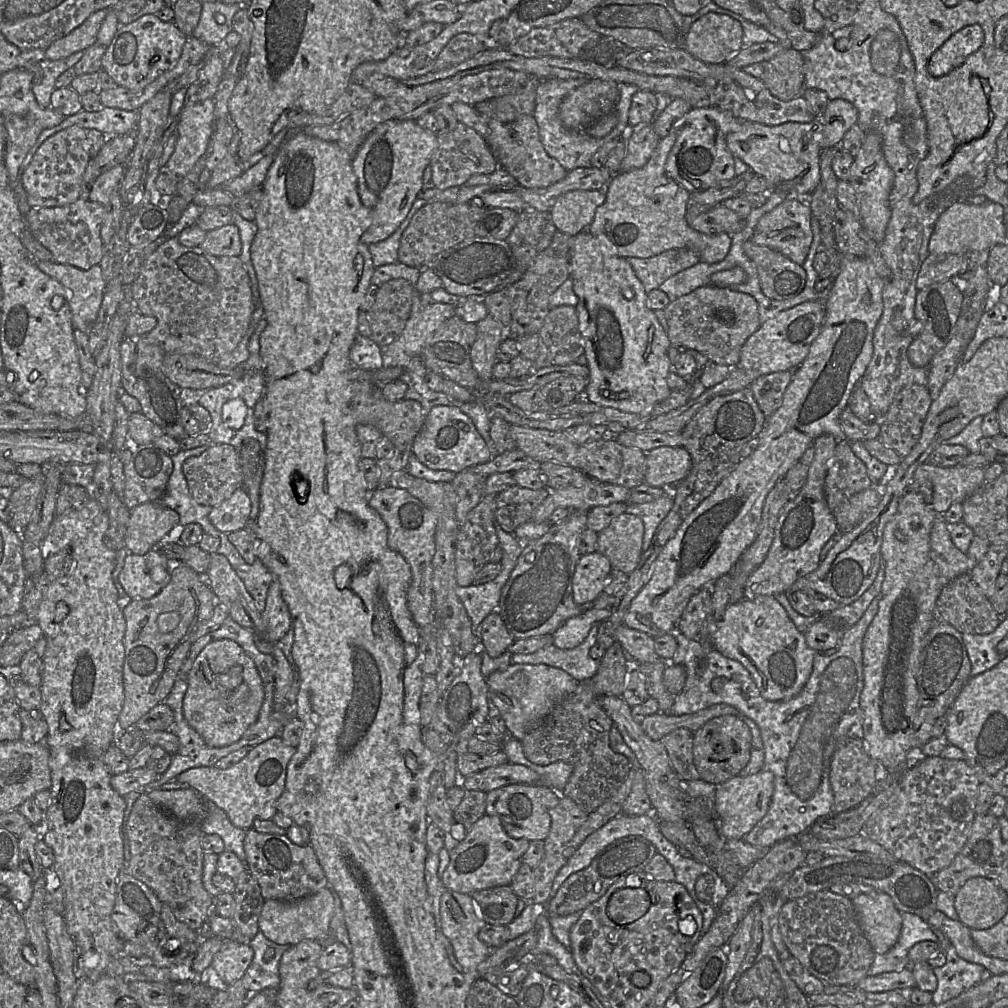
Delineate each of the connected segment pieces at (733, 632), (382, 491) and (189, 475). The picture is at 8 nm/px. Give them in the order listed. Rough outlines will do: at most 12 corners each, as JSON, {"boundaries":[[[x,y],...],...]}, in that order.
{"boundaries":[[[770,595],[729,604],[709,643],[763,698],[789,700],[816,653]],[[378,487],[369,506],[388,547],[410,567],[407,605],[418,627],[433,617],[437,518],[399,487]],[[213,445],[182,470],[193,499],[219,505],[244,485],[236,449]]]}

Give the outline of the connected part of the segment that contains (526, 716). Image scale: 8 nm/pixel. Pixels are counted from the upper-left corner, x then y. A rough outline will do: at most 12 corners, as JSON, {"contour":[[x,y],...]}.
{"contour":[[546,664],[486,677],[489,699],[521,741],[578,682]]}

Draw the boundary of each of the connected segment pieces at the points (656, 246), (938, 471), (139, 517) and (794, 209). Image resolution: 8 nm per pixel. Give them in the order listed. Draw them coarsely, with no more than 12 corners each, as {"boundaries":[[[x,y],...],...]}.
{"boundaries":[[[660,139],[645,166],[614,174],[587,231],[625,258],[689,248],[708,264],[727,233],[685,218],[690,193],[666,186],[675,141]],[[923,463],[913,480],[932,482],[931,506],[944,514],[985,482],[985,469]],[[162,503],[130,510],[124,545],[146,554],[178,523]],[[803,197],[763,215],[750,239],[800,266],[813,240]]]}

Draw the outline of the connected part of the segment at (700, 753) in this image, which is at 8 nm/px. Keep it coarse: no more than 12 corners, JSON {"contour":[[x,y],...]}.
{"contour":[[723,715],[693,733],[700,778],[717,786],[750,760],[742,716]]}

